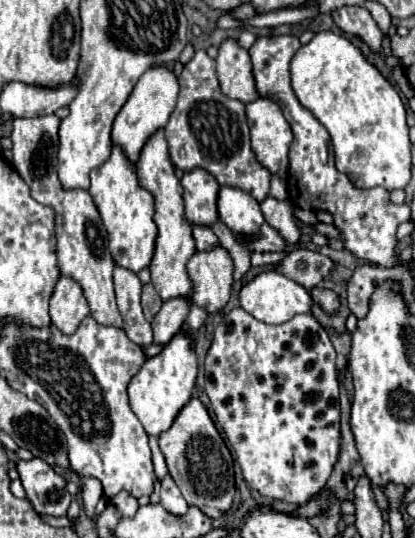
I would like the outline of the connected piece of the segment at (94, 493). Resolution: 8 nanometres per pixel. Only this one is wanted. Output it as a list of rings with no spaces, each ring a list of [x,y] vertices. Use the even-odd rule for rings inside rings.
[[[80,476],[80,488],[84,490],[84,498],[82,498],[82,504],[84,504],[84,512],[88,518],[94,520],[94,506],[96,502],[102,498],[102,484],[96,480],[96,478],[82,478]]]

